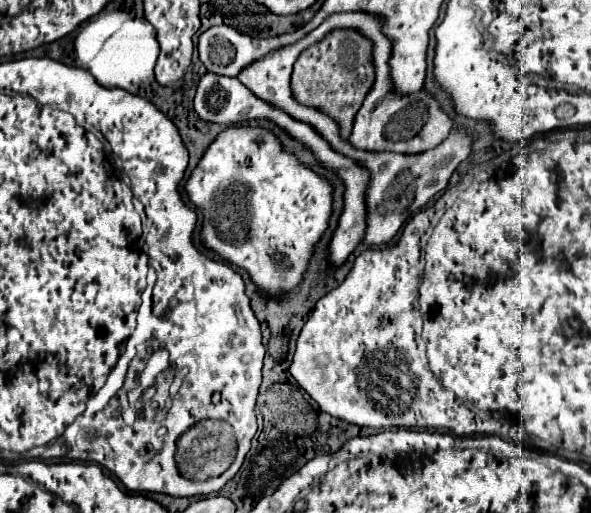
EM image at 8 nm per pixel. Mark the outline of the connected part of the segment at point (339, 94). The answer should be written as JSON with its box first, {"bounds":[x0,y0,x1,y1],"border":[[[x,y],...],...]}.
{"bounds":[292,30,374,138],"border":[[[332,30],[328,38],[322,38],[320,42],[316,42],[316,46],[308,46],[308,50],[298,56],[292,72],[294,96],[302,104],[328,112],[340,124],[342,136],[346,138],[352,130],[356,110],[360,110],[368,90],[372,90],[374,62],[370,42],[370,38],[360,36],[360,30]]]}

